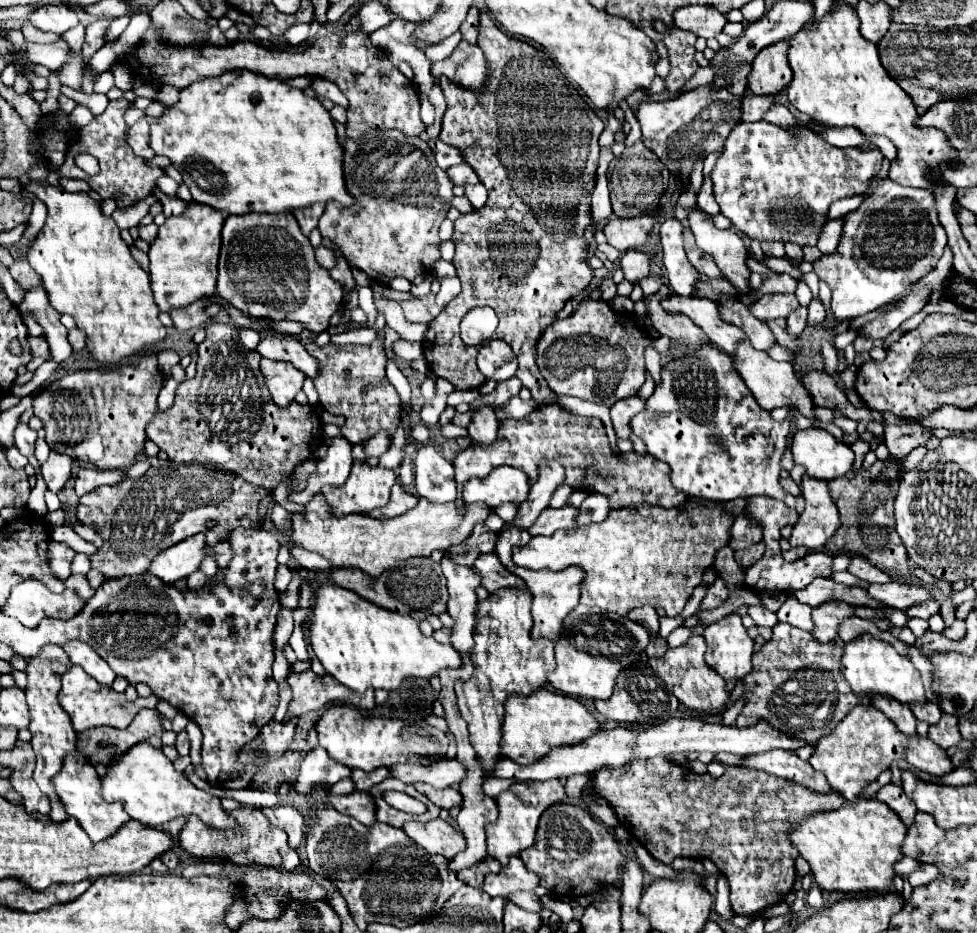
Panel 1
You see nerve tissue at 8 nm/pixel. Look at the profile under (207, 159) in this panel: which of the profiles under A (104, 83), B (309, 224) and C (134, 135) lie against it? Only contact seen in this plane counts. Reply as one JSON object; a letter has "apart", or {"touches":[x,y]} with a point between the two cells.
{"A":"apart","B":{"touches":[308,205]},"C":{"touches":[149,139]}}

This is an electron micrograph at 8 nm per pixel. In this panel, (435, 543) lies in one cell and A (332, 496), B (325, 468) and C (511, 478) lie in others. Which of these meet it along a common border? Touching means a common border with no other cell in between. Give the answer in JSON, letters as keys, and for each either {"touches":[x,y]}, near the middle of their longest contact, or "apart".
{"A":{"touches":[338,514]},"B":{"touches":[312,497]},"C":{"touches":[481,502]}}

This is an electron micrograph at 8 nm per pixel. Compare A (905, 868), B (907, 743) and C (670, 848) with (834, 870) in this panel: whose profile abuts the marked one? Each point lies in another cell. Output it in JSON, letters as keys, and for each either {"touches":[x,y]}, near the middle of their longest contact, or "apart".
{"A":{"touches":[894,863]},"B":{"touches":[852,800]},"C":{"touches":[806,817]}}

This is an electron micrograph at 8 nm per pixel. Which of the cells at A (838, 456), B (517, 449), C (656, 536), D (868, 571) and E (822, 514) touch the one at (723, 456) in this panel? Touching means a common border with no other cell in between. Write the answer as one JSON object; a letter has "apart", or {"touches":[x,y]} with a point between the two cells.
{"A":{"touches":[790,437]},"B":{"touches":[668,472]},"C":{"touches":[712,502]},"D":"apart","E":{"touches":[804,504]}}

